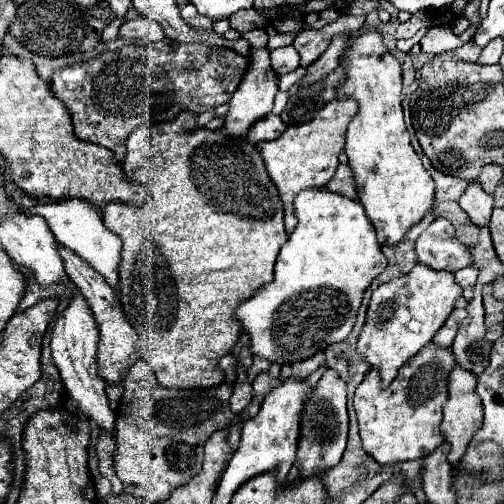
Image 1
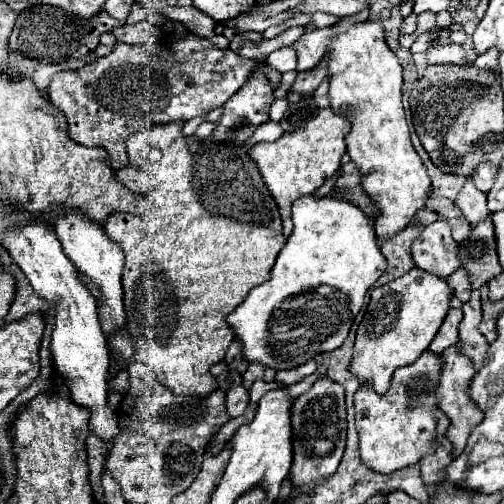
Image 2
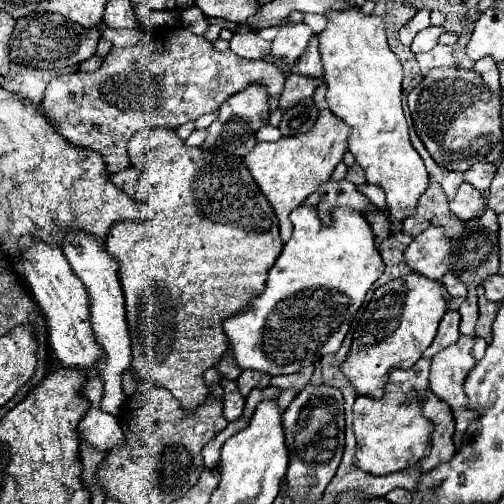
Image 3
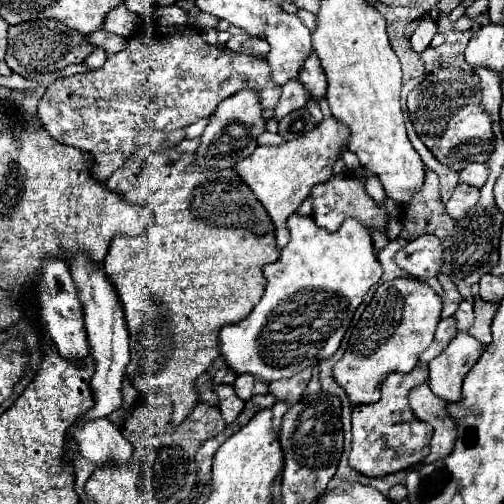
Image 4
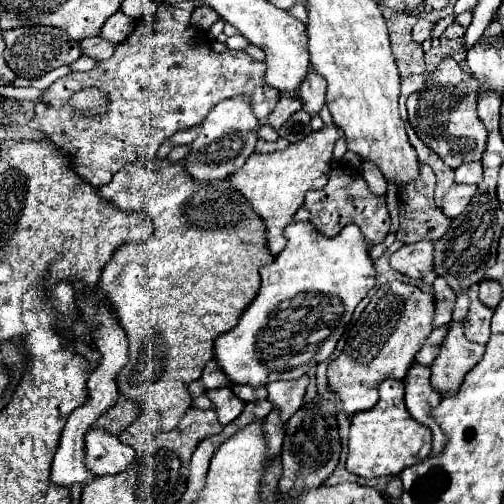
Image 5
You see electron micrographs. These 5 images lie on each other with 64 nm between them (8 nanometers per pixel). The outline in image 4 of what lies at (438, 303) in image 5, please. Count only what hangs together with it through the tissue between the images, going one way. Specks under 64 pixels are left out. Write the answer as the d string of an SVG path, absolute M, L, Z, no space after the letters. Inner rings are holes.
M440 274L438 282L440 282L442 290L444 290L444 294L442 294L442 316L440 318L450 318L456 312L456 308L458 308L458 304L460 304L462 298L460 298L454 282L448 276Z

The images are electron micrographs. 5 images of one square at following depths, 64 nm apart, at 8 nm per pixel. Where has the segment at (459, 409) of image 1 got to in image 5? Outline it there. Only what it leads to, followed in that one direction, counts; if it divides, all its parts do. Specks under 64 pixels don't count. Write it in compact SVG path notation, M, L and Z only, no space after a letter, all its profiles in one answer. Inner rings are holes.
M452 320L448 324L448 334L440 346L440 354L436 356L432 364L432 386L440 394L450 394L456 392L464 376L480 362L484 354L482 344L468 342L462 324Z

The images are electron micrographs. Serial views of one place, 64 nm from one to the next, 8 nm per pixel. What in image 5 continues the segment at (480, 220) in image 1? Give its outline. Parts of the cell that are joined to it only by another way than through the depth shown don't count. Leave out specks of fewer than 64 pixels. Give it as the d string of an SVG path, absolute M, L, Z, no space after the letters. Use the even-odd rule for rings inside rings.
M454 184L442 198L442 212L448 218L456 218L458 214L464 212L474 194L476 194L474 184Z

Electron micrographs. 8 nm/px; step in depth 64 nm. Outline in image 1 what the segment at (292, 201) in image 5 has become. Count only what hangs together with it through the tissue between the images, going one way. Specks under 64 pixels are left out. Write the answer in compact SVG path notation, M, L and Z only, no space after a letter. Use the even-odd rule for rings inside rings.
M332 100L328 102L314 120L300 126L290 126L280 138L270 142L260 142L256 148L268 168L268 176L272 184L276 184L280 192L280 200L284 204L284 224L290 234L296 226L296 216L292 208L292 200L298 192L306 188L322 188L336 174L338 154L344 150L344 134L354 118L358 106L354 100Z

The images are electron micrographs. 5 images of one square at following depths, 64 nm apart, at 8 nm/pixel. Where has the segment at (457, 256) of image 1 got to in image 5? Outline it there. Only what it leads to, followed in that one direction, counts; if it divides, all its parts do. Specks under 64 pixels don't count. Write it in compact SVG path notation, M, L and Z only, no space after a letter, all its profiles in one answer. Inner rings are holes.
M430 240L406 244L390 256L390 264L396 272L408 278L424 278L424 274L432 270L432 252L434 242Z

